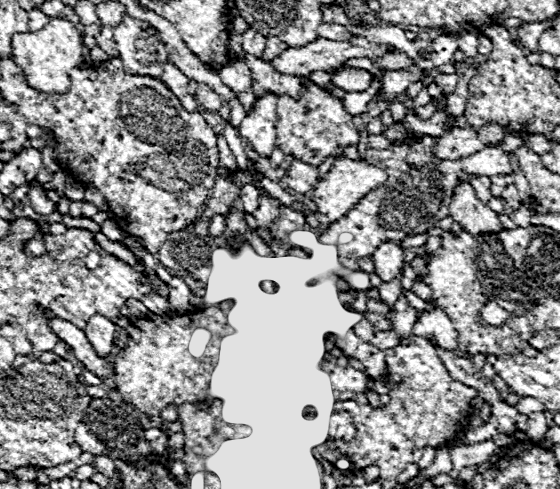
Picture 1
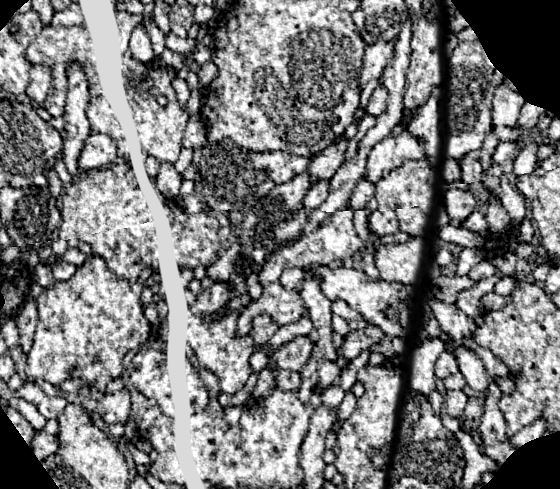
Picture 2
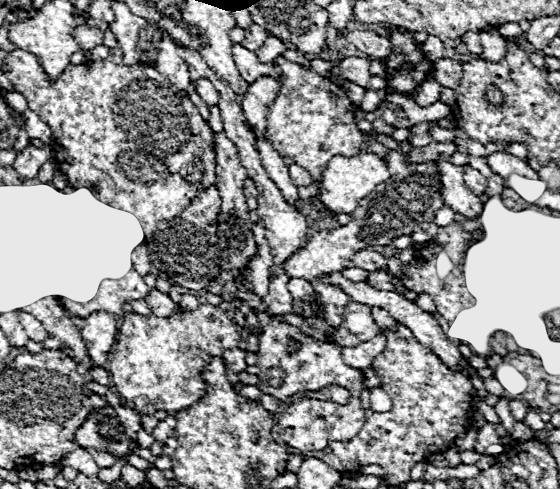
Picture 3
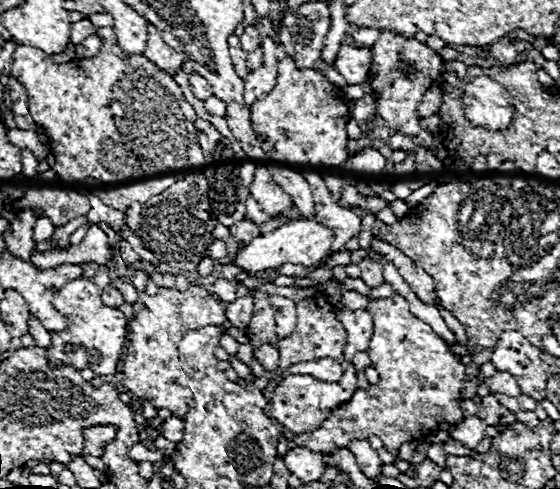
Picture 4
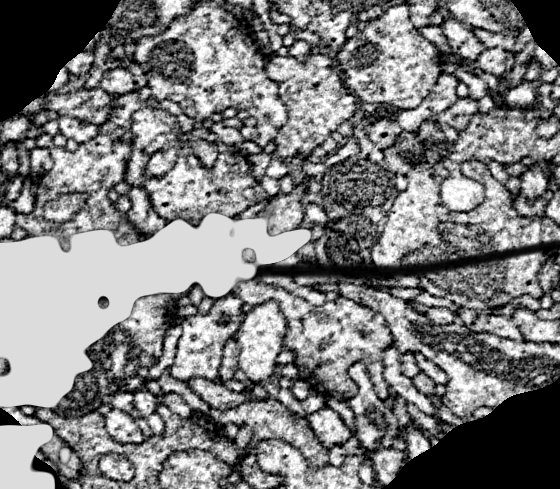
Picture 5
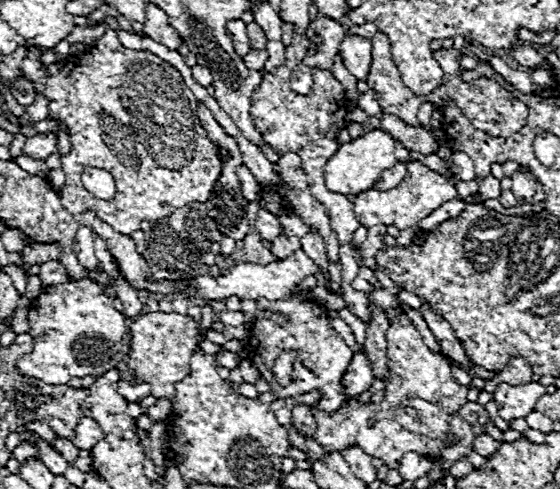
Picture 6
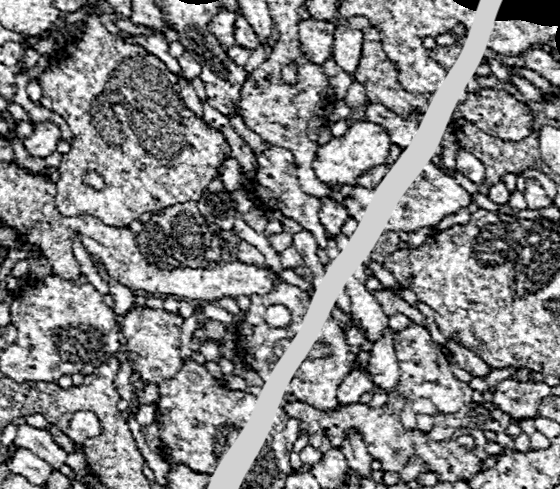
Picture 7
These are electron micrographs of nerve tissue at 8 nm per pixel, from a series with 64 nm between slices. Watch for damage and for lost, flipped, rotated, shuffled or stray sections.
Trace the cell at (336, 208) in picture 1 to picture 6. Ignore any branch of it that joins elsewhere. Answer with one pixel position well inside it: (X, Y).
(357, 166)

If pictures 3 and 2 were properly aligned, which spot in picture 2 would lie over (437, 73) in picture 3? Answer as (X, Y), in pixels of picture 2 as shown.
(509, 269)

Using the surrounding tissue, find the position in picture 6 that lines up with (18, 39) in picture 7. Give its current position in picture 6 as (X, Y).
(30, 45)

